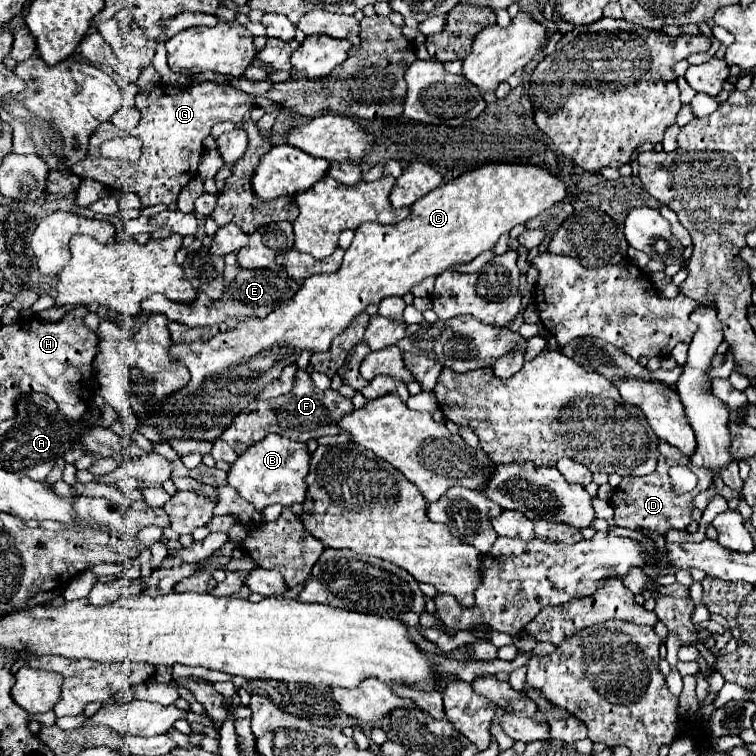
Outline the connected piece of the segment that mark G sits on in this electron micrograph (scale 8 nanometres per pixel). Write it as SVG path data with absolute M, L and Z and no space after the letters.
M200 82L186 88L156 86L146 92L138 92L136 106L140 108L140 122L132 136L142 142L142 156L136 162L112 160L102 156L100 146L112 140L112 124L104 122L90 136L88 154L84 160L72 166L72 172L80 178L92 178L112 188L132 190L142 198L142 206L172 204L176 202L180 190L196 176L198 162L202 154L202 140L210 134L210 128L220 120L240 122L246 116L246 106L252 106L252 98L240 90L220 86L214 82Z

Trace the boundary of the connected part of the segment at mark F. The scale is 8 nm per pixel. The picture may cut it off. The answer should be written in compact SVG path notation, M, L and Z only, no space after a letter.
M298 370L294 378L294 388L278 398L272 400L254 400L246 410L242 410L236 416L236 422L224 432L224 442L228 442L238 454L248 450L252 442L258 442L266 434L274 432L284 438L296 440L296 442L306 442L310 438L322 438L322 436L332 436L340 434L338 420L352 410L352 400L342 396L336 390L320 390L308 376L306 370Z

